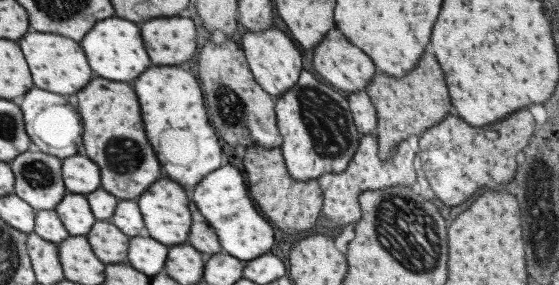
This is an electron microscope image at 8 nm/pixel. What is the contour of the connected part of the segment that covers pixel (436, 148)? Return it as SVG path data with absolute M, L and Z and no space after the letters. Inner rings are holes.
M516 110L510 118L480 128L468 126L456 116L446 116L435 126L422 131L418 139L418 166L423 170L432 192L448 206L464 202L480 186L506 184L514 176L517 154L533 136L535 122L528 110Z

